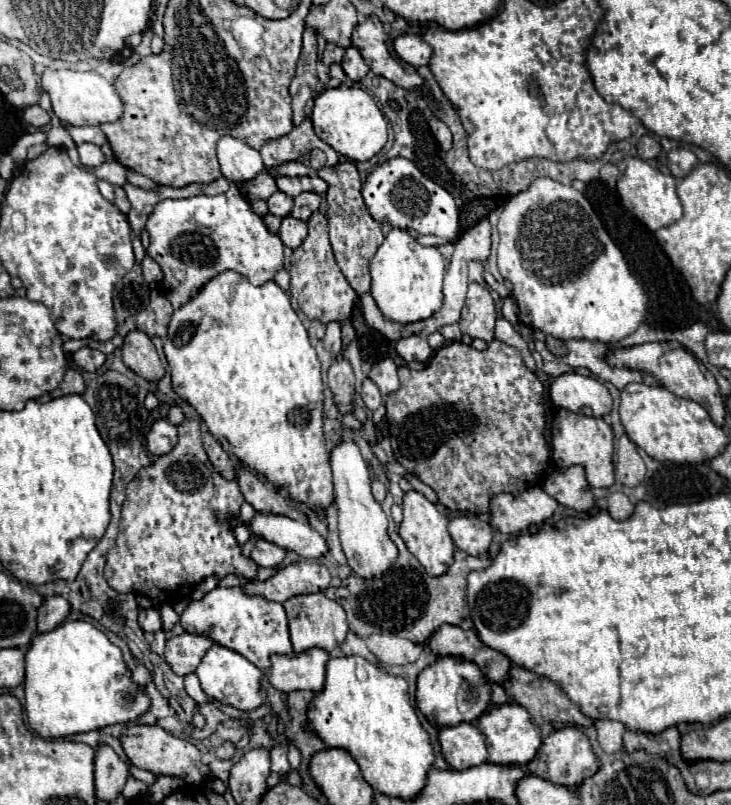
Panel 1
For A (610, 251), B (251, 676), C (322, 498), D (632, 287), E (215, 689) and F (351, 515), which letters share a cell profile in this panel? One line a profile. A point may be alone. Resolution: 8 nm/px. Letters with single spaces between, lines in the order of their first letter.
A D
B E
C
F

